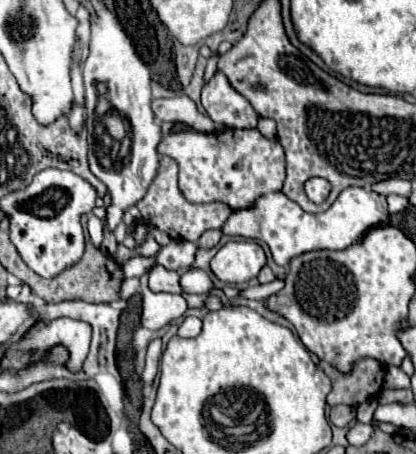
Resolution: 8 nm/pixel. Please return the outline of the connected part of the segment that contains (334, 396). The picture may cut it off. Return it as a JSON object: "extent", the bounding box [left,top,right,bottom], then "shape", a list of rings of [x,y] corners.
{"extent":[319,359,385,407],"shape":[[[363,359],[355,365],[353,373],[343,375],[329,363],[321,361],[319,367],[323,373],[331,379],[333,389],[327,397],[327,405],[349,405],[349,407],[359,407],[361,405],[361,393],[379,393],[385,377],[385,365],[375,361],[375,359]]]}

